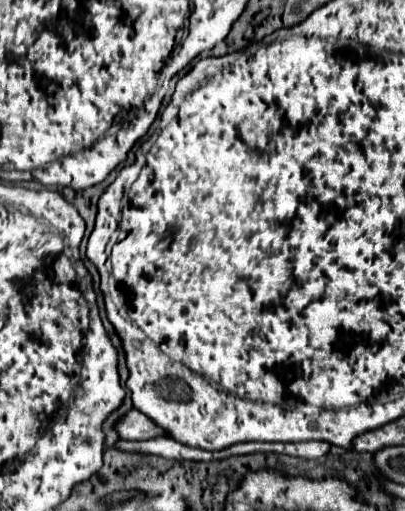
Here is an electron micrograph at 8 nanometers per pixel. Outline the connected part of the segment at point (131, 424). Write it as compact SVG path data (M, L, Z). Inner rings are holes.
M131 409L129 413L125 413L125 415L115 423L115 431L117 431L119 439L127 439L127 441L153 439L153 437L165 433L165 431L159 429L147 415L143 415L143 413L137 411L137 409Z

